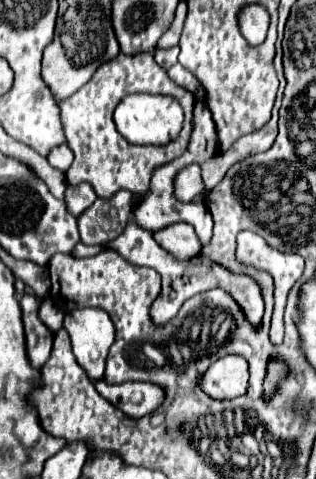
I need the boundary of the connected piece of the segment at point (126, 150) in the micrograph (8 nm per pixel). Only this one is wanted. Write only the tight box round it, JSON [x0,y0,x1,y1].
[60,53,194,199]

